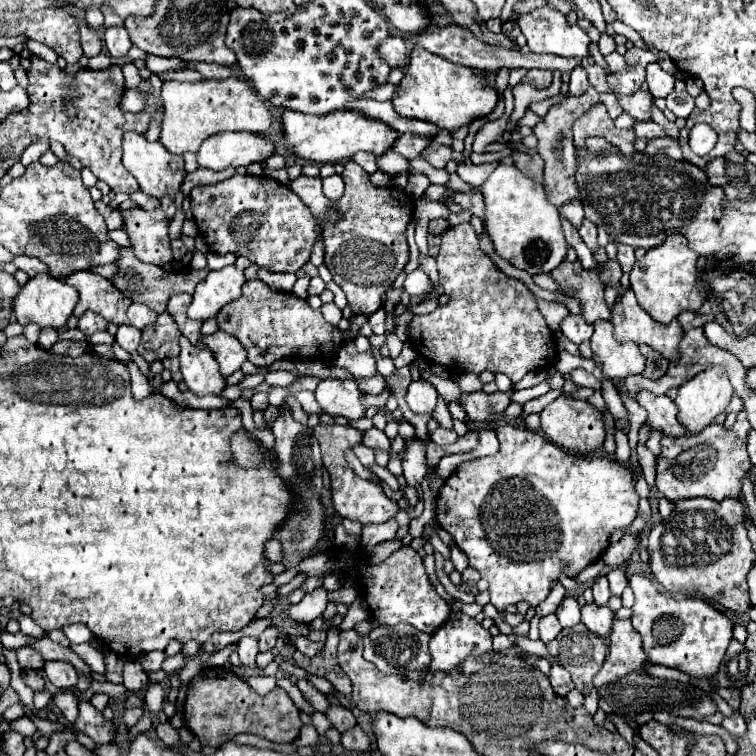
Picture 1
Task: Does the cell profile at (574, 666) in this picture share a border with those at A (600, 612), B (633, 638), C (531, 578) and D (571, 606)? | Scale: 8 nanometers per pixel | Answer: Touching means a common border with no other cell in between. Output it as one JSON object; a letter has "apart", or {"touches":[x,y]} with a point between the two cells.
{"A":{"touches":[593,632]},"B":{"touches":[601,664]},"C":"apart","D":{"touches":[571,627]}}

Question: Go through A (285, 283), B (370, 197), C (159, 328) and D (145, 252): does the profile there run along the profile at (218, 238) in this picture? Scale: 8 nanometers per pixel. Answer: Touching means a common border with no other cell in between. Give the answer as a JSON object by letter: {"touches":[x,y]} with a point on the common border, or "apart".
{"A":{"touches":[276,272]},"B":{"touches":[340,216]},"C":"apart","D":"apart"}

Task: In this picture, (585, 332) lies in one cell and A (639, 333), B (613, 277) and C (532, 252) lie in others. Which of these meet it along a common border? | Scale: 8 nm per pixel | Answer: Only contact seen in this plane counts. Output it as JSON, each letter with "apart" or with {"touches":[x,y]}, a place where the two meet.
{"A":"apart","B":"apart","C":"apart"}

